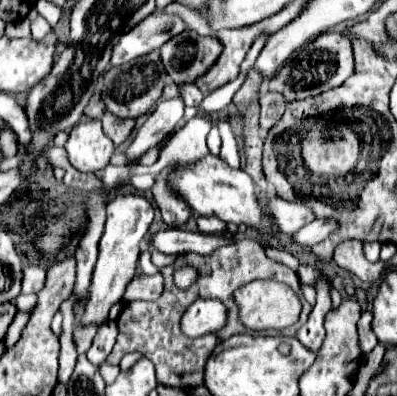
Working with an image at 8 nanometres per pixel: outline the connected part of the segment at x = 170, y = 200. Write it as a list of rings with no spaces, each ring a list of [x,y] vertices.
[[[170,167],[162,169],[162,173],[158,175],[158,181],[152,187],[152,195],[154,195],[164,223],[170,227],[180,227],[190,219],[193,213],[182,199],[178,199],[178,195],[172,195],[170,188],[166,187],[168,171]]]

